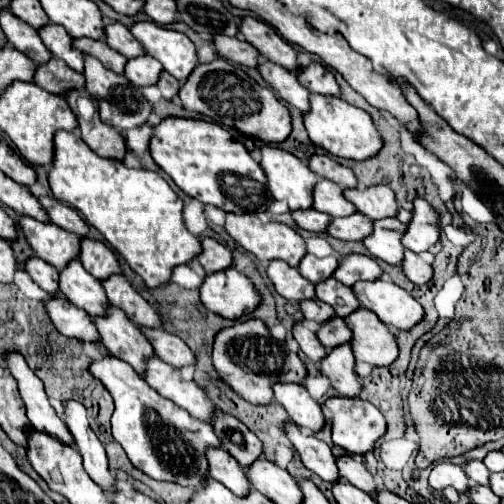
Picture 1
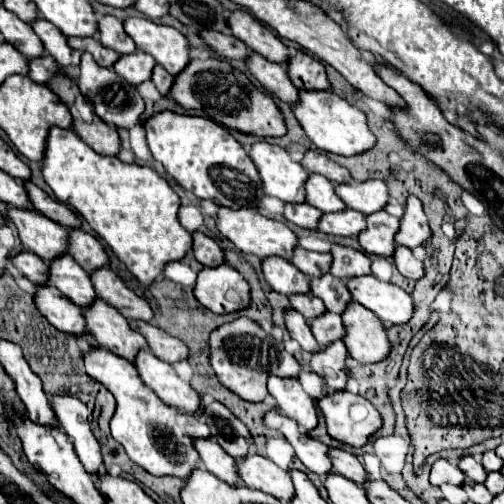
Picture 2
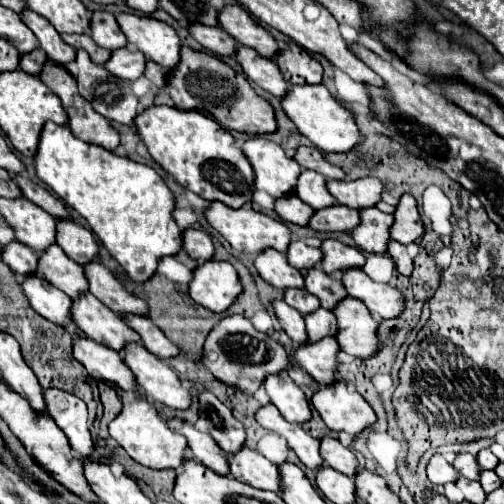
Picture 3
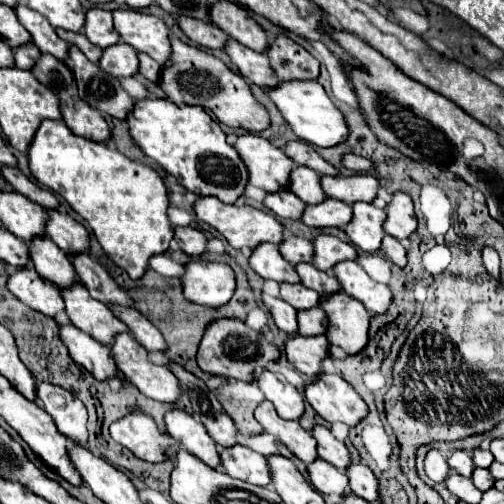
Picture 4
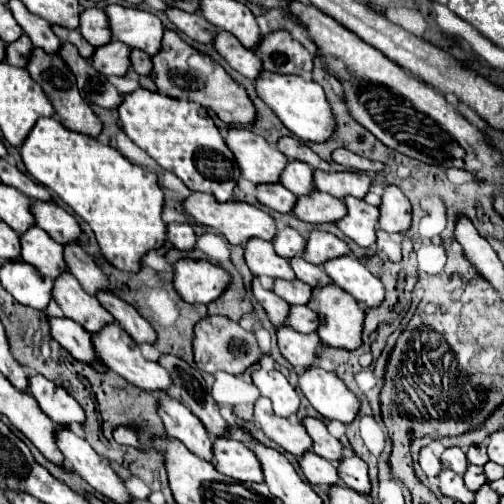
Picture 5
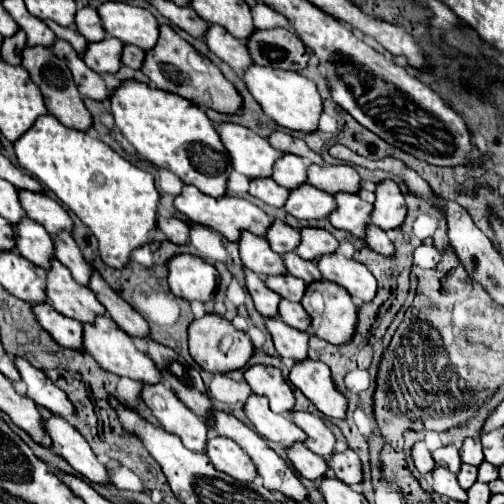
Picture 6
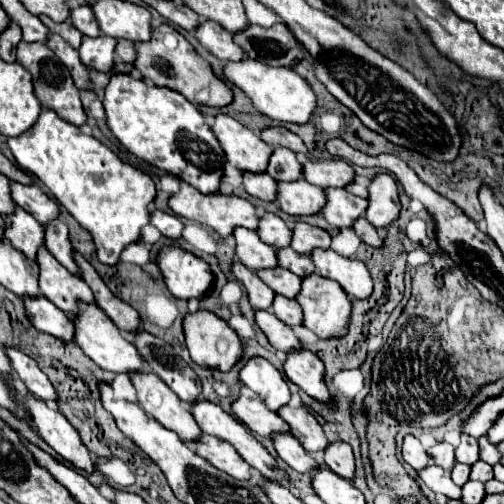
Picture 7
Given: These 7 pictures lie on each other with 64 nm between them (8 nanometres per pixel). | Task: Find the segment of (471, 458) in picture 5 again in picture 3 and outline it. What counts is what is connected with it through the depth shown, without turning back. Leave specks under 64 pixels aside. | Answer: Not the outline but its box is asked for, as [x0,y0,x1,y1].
[478,450,498,470]

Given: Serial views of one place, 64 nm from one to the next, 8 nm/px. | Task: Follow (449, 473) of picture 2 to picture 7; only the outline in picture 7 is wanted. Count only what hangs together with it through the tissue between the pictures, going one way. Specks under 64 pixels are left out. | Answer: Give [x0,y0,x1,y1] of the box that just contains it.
[402,434,430,470]

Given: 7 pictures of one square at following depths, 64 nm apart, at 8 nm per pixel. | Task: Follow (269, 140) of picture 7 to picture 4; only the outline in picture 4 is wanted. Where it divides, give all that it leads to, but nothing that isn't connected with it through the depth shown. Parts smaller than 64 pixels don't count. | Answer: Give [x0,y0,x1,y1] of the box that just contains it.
[284,142,340,176]

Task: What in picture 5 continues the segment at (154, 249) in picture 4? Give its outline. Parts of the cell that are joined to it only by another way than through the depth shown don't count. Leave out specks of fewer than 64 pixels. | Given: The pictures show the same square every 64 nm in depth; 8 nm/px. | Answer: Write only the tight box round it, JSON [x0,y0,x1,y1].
[20,118,166,272]

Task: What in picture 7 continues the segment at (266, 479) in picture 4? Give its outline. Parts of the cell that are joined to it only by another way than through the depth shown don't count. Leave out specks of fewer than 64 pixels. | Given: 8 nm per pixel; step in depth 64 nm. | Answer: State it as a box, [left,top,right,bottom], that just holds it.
[190,434,252,480]

